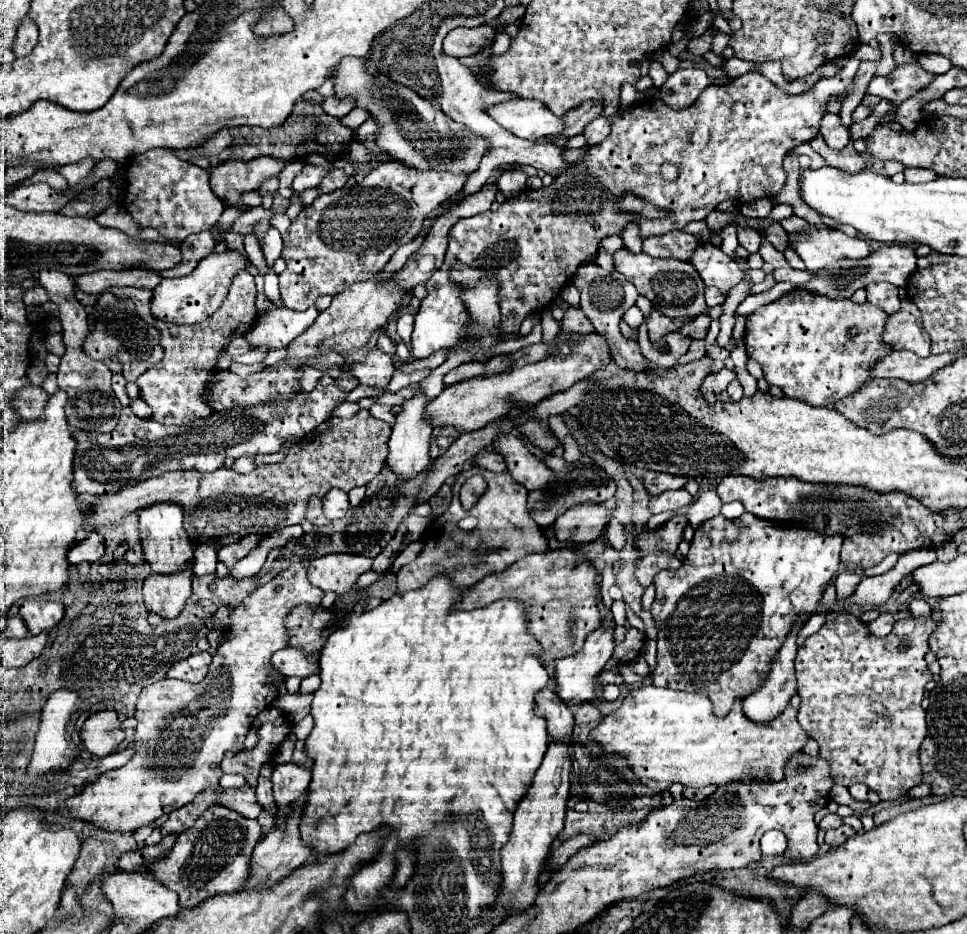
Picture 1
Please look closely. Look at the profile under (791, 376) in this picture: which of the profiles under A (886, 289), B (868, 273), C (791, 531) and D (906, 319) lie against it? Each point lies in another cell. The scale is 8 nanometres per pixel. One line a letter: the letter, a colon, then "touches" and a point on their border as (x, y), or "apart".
A: touches (878, 306)
B: touches (825, 294)
C: apart
D: touches (882, 334)

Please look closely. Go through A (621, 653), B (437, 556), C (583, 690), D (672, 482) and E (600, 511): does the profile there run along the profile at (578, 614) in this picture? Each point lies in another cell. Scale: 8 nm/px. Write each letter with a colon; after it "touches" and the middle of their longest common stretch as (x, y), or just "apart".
A: apart
B: touches (514, 562)
C: touches (582, 645)
D: apart
E: touches (572, 545)

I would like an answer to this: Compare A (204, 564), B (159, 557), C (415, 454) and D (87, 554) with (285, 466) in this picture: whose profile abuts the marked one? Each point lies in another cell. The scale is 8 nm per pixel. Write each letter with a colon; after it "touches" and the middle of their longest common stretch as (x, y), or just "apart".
A: touches (205, 542)
B: touches (182, 510)
C: touches (387, 446)
D: touches (86, 537)

